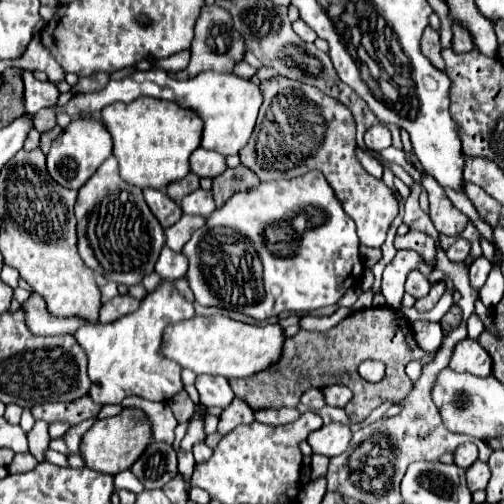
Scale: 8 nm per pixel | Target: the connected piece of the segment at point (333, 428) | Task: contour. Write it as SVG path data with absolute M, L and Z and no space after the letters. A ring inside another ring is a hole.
M332 422L332 424L326 424L320 430L312 432L308 436L308 444L312 446L312 450L316 454L324 454L324 456L332 458L332 456L342 454L348 448L350 438L352 438L352 432L346 424Z

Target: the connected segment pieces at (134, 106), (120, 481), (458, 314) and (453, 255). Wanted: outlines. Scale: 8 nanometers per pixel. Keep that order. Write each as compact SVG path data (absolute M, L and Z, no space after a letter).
M136 98L128 104L114 102L100 112L100 120L114 140L114 156L120 164L120 176L138 188L166 188L184 178L190 154L200 146L202 120L192 110L180 108L160 98Z
M126 470L114 478L114 488L116 488L116 492L126 488L126 490L132 490L134 494L140 494L145 489L144 486L140 486L140 482L136 480L136 476L130 470Z
M452 304L452 308L450 308L450 310L444 314L444 318L440 320L444 336L446 336L450 330L454 330L454 328L460 324L460 320L462 320L462 310L460 310L458 304Z
M458 240L454 242L448 250L446 250L446 256L452 260L452 262L462 262L470 256L470 242L468 240Z

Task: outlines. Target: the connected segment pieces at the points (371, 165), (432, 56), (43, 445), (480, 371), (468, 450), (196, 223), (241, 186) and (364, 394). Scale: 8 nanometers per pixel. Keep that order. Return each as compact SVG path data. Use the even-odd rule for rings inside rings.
M356 148L356 156L358 156L358 160L366 172L370 172L374 178L382 178L382 164L376 158L366 154L362 148Z
M428 26L428 28L424 30L424 36L422 36L422 54L424 54L438 70L444 70L444 60L442 60L442 56L440 56L440 50L442 50L440 34Z
M36 420L34 428L28 432L28 444L30 444L30 452L38 462L44 460L44 450L48 448L48 442L50 442L48 424L44 420Z
M466 338L456 344L454 354L450 358L450 368L454 372L468 372L468 374L484 378L492 374L492 358L480 346L478 340Z
M468 442L464 446L458 446L456 452L454 452L454 464L460 466L460 468L464 468L464 470L470 468L476 460L478 460L478 448L472 442Z
M182 216L174 226L168 226L164 230L166 236L166 246L174 252L180 252L184 244L190 240L190 236L196 232L196 228L202 228L206 218L200 216Z
M242 164L236 166L236 168L226 168L224 174L214 178L214 184L212 184L214 202L220 208L232 194L250 190L250 188L254 188L258 184L260 184L260 180L256 178L256 174L252 176L252 170L248 170Z
M380 306L354 312L324 334L300 330L296 336L286 340L282 362L276 368L264 370L264 374L256 374L252 378L232 378L230 386L238 398L244 398L254 410L260 410L298 406L304 390L312 386L324 388L332 384L344 384L354 394L346 404L346 414L352 424L358 424L364 422L366 416L384 402L400 404L412 390L412 382L404 374L406 364L412 360L428 364L436 358L436 354L438 352L426 352L416 342L408 320L398 318L392 308ZM364 360L380 360L386 364L386 376L382 382L372 384L362 380L362 376L358 374L358 364Z

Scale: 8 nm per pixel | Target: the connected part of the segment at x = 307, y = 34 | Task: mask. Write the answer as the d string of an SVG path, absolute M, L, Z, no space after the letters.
M298 18L296 22L292 22L292 28L294 28L294 32L296 32L302 40L306 40L306 42L314 42L314 40L316 40L316 32L314 32L310 26L306 26L300 18Z

